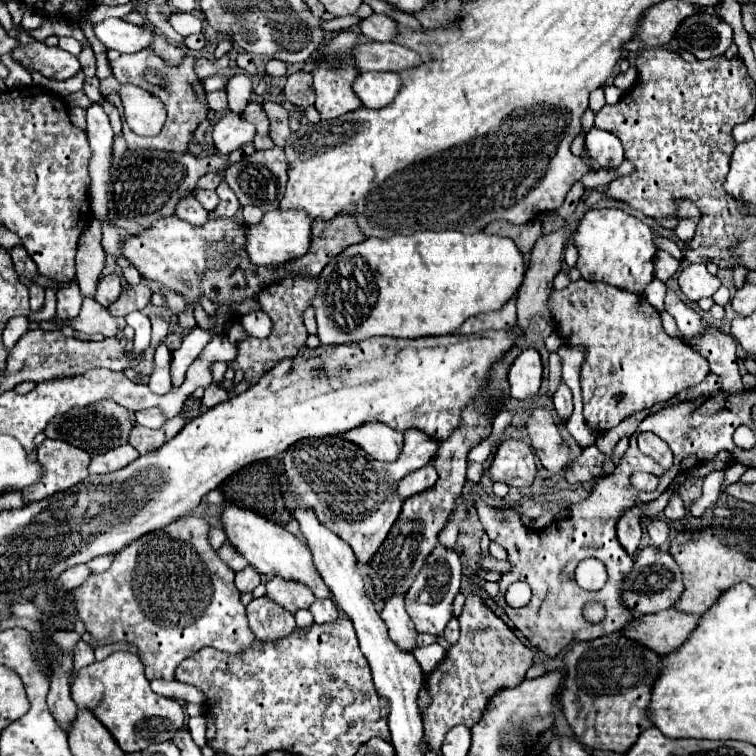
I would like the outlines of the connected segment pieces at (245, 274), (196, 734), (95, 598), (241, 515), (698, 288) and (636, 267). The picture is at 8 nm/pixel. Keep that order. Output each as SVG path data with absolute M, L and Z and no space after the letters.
M168 216L140 234L126 236L122 240L122 256L142 278L160 282L182 294L190 304L198 302L202 292L212 302L242 302L258 296L272 278L272 268L250 264L244 240L244 226L230 218L214 218L202 226L192 226L178 216Z
M196 716L196 718L190 718L188 720L188 730L190 730L190 734L192 734L192 738L194 738L194 742L196 744L202 744L202 746L206 746L206 720L204 720L204 716Z
M184 516L162 532L150 532L128 544L102 574L92 574L74 590L78 616L98 646L128 642L138 648L148 680L172 680L176 666L204 646L236 654L250 648L254 632L246 620L246 608L234 586L234 572L218 558L208 542L208 522L200 516Z
M234 504L226 506L224 512L220 514L220 522L222 528L226 532L228 542L248 560L250 566L254 566L262 576L282 576L286 580L296 580L306 584L308 588L312 588L312 592L316 594L316 598L328 598L330 590L324 584L324 580L320 578L320 574L316 572L314 564L312 564L312 554L306 546L306 542L298 540L296 536L292 536L286 528L268 522L266 518L254 514L252 510L246 508L238 508Z
M688 264L678 276L680 290L690 302L698 302L704 296L712 296L720 288L720 280L708 272L704 264Z
M618 208L588 210L572 236L572 242L580 254L576 268L584 280L604 282L634 294L642 294L654 280L656 246L652 242L652 234L654 230L646 222L636 220Z

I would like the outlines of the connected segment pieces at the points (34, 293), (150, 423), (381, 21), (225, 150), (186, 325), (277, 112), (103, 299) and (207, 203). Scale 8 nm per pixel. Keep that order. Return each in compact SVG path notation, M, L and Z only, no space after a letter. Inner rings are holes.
M36 282L30 286L30 308L40 310L44 306L44 288L40 288Z
M146 408L136 412L136 422L146 428L160 428L164 424L164 414L160 408Z
M372 14L360 22L360 32L374 42L392 42L398 34L396 22L386 14Z
M230 112L226 114L222 120L216 122L214 132L212 132L212 140L214 146L220 154L230 154L238 148L242 148L244 144L250 144L254 138L254 124L246 122L242 116Z
M186 306L182 312L178 312L178 326L180 326L182 330L192 330L192 328L198 326L196 320L194 320L194 310L192 310L192 306Z
M264 102L262 110L268 114L270 120L270 138L276 146L284 148L286 146L286 138L292 134L292 130L288 128L288 112L276 104L276 102Z
M108 274L108 276L100 278L94 298L96 298L98 304L108 308L112 302L118 300L120 292L122 292L122 280L120 280L120 276L118 274Z
M196 188L192 194L196 196L196 200L198 200L208 212L212 212L212 210L216 208L216 204L218 204L218 194L216 194L214 190L200 190L200 188Z

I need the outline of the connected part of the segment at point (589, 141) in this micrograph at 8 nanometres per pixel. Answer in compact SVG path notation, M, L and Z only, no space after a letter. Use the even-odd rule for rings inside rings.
M596 126L584 132L584 144L590 152L590 158L594 158L602 168L618 168L624 160L620 140L614 134L604 132Z

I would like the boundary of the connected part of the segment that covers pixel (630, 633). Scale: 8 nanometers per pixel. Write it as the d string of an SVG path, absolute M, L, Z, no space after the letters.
M668 608L658 614L638 616L632 624L628 624L628 628L622 628L622 634L664 656L676 650L690 636L690 632L698 626L698 620L698 616Z

